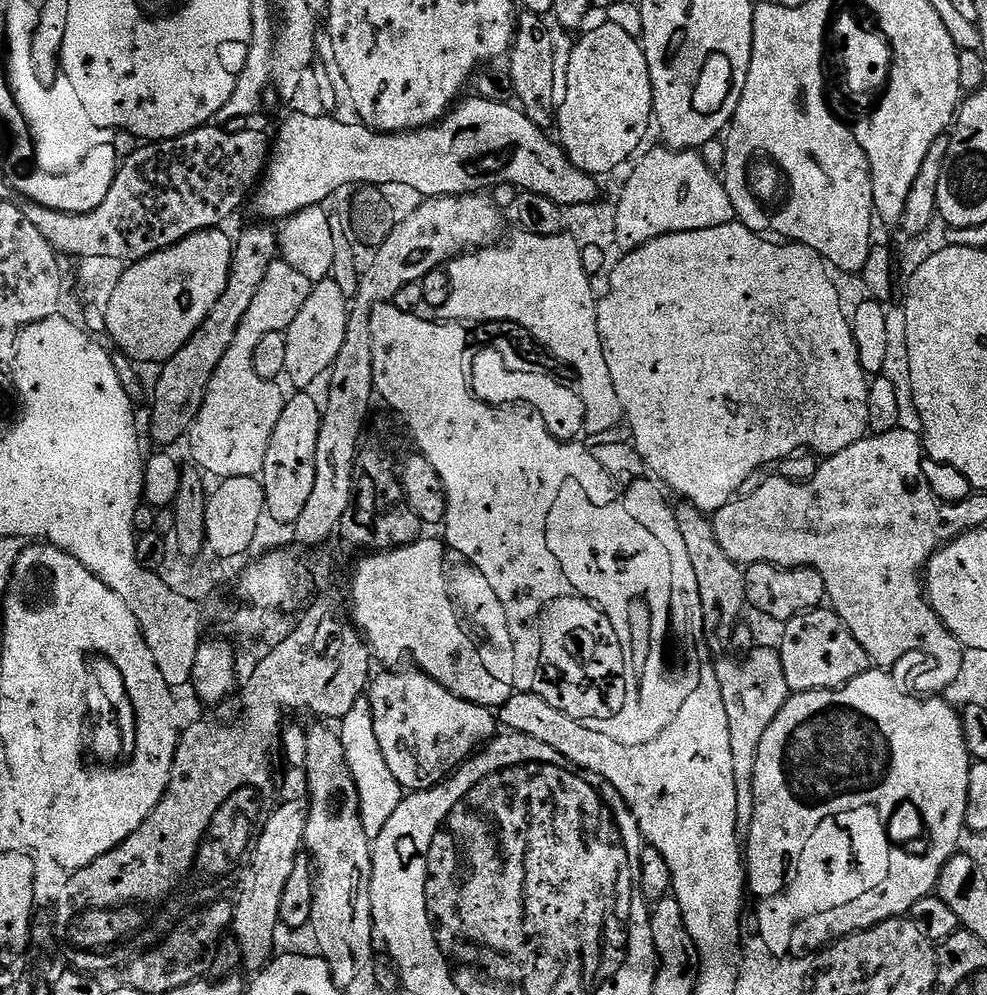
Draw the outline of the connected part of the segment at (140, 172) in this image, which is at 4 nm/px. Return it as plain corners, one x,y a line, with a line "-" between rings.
205,126
173,140
148,142
140,147
144,148
130,153
125,160
123,157
116,170
114,186
110,186
110,194
106,194
106,202
97,204
93,212
59,212
38,206
33,200
21,199
18,206
22,214
26,214
38,234
42,234
61,257
76,256
80,260
122,258
125,262
135,262
153,256
195,232
207,232
223,225
223,220
230,219
239,210
248,188
250,192
257,187
270,159
269,137
267,140
252,126
240,133
228,133
220,126

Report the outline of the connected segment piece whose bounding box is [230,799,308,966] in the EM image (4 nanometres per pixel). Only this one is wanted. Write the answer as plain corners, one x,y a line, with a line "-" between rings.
303,799
282,804
275,809
277,812
269,820
267,817
263,821
259,829
255,837
257,838
256,849
250,852
250,859
247,861
248,873
240,884
240,897
234,900
230,928
231,931
236,931
234,939
240,947
240,956
256,964
255,966
263,965
269,959
268,951
272,948
272,939
275,938
276,928
278,929
280,924
282,890
286,890
286,882
290,879
290,873
294,870
296,861
304,848
308,805

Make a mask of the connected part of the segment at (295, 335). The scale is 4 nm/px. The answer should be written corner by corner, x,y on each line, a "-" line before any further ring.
327,278
313,285
305,305
283,333
286,344
283,375
294,386
293,389
311,389
310,386
331,369
345,342
348,313
348,301
334,280

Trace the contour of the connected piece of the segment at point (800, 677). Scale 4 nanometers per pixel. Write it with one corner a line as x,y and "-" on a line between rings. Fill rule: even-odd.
821,606
811,608
808,612
800,612
787,621
783,628
778,651
789,693
840,688
869,671
870,661
866,650
858,646
858,638
850,634
848,627
840,621
840,616
831,607

